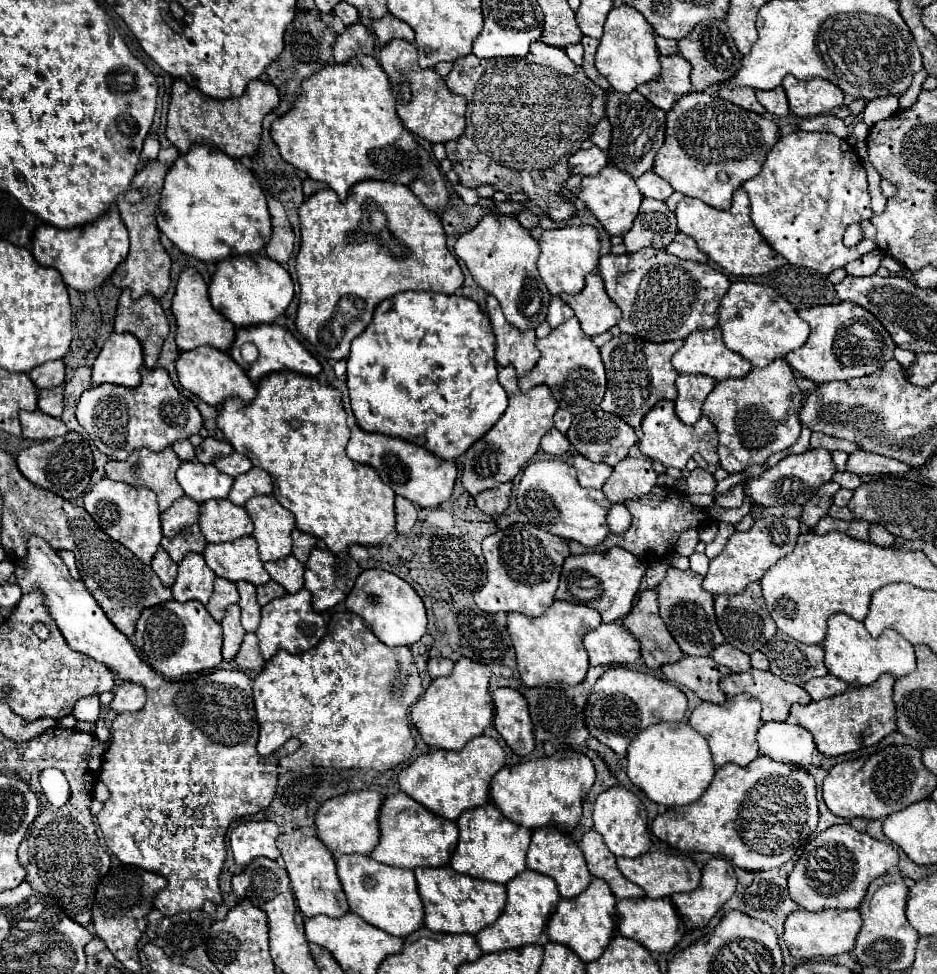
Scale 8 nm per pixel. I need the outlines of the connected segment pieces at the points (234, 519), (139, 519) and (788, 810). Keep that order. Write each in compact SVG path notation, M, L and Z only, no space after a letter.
M212 499L202 503L198 525L208 543L224 543L252 535L250 515L244 507L238 507L228 499Z
M104 477L92 487L92 491L84 495L84 509L94 517L94 521L102 527L106 535L128 547L138 559L142 559L142 563L152 561L160 545L162 531L160 531L160 509L156 503L156 495L150 489L144 487L134 489L126 483L118 483Z
M758 755L754 763L748 767L738 767L734 763L722 765L710 787L704 795L686 807L668 809L664 815L658 815L652 821L652 833L680 851L696 851L696 853L712 853L722 855L732 861L740 869L760 871L770 867L780 867L782 863L790 861L800 845L814 833L818 825L818 805L816 805L816 789L814 777L800 767L778 763L766 755Z

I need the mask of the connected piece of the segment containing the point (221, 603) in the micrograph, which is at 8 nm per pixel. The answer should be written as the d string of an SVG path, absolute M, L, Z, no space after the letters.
M216 579L214 583L214 593L206 605L206 611L216 619L220 621L224 617L224 609L226 605L230 603L238 603L238 591L236 591L236 585L230 583L228 579Z

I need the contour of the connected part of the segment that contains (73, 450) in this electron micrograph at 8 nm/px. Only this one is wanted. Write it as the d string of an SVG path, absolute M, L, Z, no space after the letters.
M70 431L66 437L56 437L50 441L40 441L18 455L18 467L26 479L32 483L64 497L64 499L78 499L84 495L90 475L92 475L92 449L88 441L80 435Z

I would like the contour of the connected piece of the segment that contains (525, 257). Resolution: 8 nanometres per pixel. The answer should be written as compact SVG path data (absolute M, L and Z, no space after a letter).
M488 211L488 215L482 217L482 221L472 231L464 233L456 241L454 253L460 261L464 261L478 287L500 301L510 325L520 331L530 331L546 321L552 295L548 293L536 271L540 247L536 239L532 239L530 231L524 229L516 217Z

